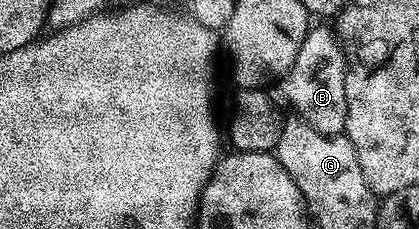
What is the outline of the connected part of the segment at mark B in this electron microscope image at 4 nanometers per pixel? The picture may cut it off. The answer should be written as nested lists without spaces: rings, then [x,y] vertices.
[[[309,26],[306,37],[302,41],[302,49],[298,49],[298,57],[294,57],[294,65],[282,80],[284,91],[288,94],[288,103],[299,118],[318,129],[323,135],[342,135],[346,129],[346,73],[348,61],[344,58],[344,48],[336,38],[331,26]]]

